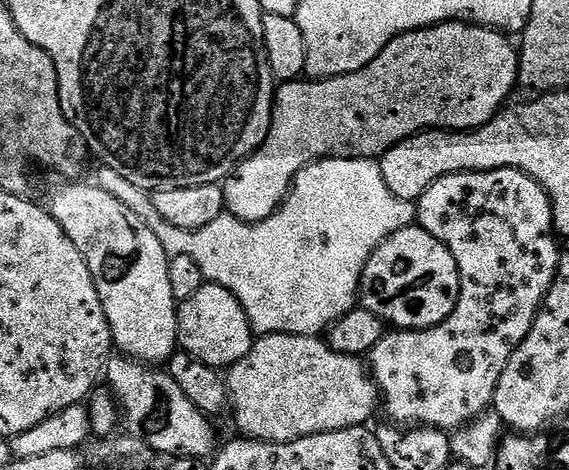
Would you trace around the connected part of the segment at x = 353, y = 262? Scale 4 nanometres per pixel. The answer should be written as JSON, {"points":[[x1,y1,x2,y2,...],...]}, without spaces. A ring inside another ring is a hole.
{"points":[[329,158,307,164,296,175,292,188,284,203,270,218,257,224,244,224,238,218,227,214,214,218,210,226,202,226,202,230,178,230,178,226,170,226,158,210,152,208,152,197,149,193,134,186,118,174,118,170,97,167,94,183,96,187,106,190,106,194,114,194,122,206,134,210,154,234,158,234,158,242,162,242,162,250,166,250,169,258,178,254,186,254,198,262,205,281,217,284,238,298,242,310,248,315,253,333,257,337,286,334,287,336,315,336,327,333,332,323,351,308,357,307,360,294,360,275,368,259,376,253,376,248,390,239,398,230,413,227,416,220,415,203,400,200,386,186,386,178,382,178,380,164,371,160,337,160]]}

